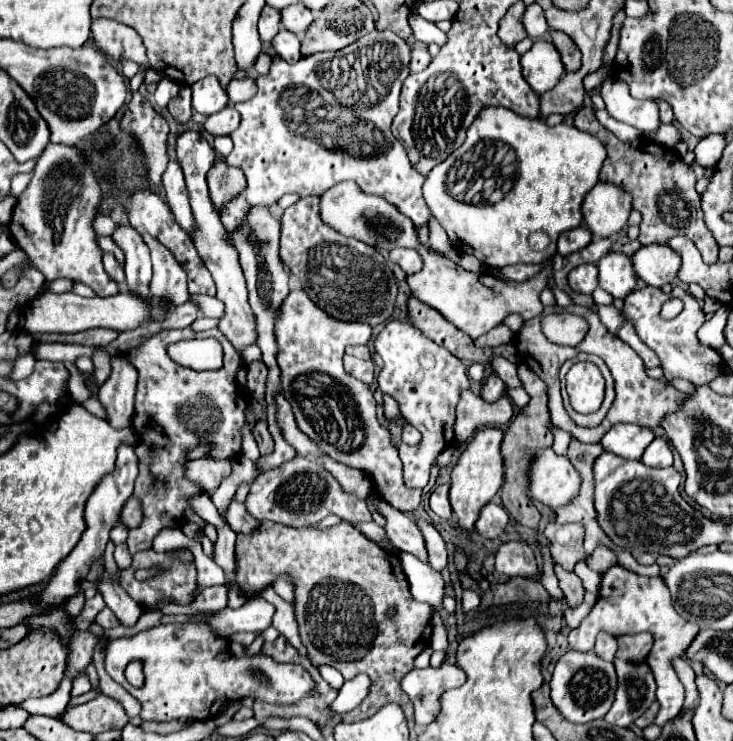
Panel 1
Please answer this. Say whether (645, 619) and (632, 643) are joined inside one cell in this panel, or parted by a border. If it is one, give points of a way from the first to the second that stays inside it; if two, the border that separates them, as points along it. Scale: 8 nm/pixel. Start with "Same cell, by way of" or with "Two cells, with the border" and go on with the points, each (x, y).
Two cells, with the border (616, 637), (638, 634), (639, 632), (650, 632), (653, 635), (654, 644), (648, 655), (648, 663), (656, 680), (656, 700)

